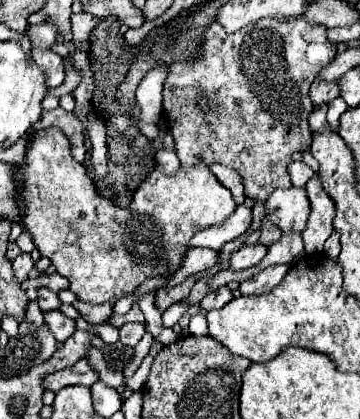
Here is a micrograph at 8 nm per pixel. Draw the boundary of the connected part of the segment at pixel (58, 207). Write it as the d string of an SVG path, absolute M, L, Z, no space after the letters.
M58 128L30 132L24 164L16 170L20 182L22 226L26 226L34 238L40 254L52 260L60 276L68 278L70 290L78 300L88 304L114 304L122 296L134 294L144 280L172 276L190 248L190 238L210 226L222 224L236 210L230 190L214 178L208 166L194 166L190 170L182 168L176 176L164 176L160 168L154 168L136 190L132 204L128 208L120 208L112 200L97 194L92 178L86 168L72 158L70 142Z

